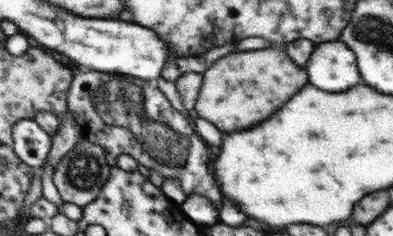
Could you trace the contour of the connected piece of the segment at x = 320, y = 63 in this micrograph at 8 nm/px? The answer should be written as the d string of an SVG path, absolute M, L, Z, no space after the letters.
M341 42L317 44L311 52L311 58L307 60L305 68L307 68L307 76L311 76L311 86L323 88L325 92L343 92L343 90L359 84L362 80L362 77L357 74L357 68L355 68L353 52L347 50L345 44L341 44Z

